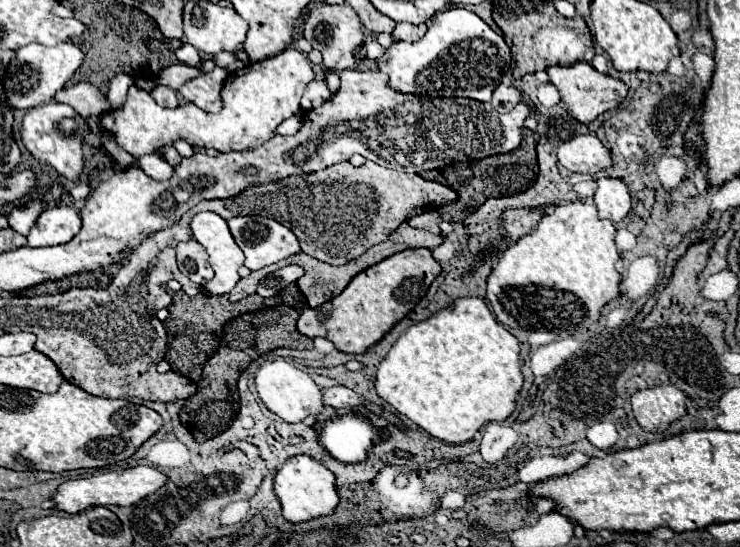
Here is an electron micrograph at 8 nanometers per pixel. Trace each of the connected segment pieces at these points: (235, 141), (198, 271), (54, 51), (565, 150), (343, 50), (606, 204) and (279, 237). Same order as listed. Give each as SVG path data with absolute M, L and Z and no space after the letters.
M290 47L270 59L256 61L244 69L232 71L222 89L224 107L216 115L202 111L194 103L180 105L176 109L160 107L150 93L132 85L128 89L126 105L122 109L114 109L102 115L102 127L104 131L112 133L118 145L134 157L156 153L160 145L172 145L176 139L184 139L198 149L208 149L208 147L216 151L256 149L264 141L274 137L274 129L284 119L302 113L300 97L314 77L316 77L314 67L304 57L304 53Z
M196 239L178 243L176 257L178 257L180 271L190 281L194 281L196 285L204 287L214 277L214 271L210 267L210 261L208 261L208 255L206 255L206 249Z
M68 41L56 47L44 47L38 43L30 43L16 51L16 59L18 63L8 65L8 73L4 79L4 91L6 91L10 109L26 111L26 109L50 103L54 95L66 85L66 81L70 81L70 77L76 73L76 69L84 61L84 53Z
M596 133L578 135L558 149L558 163L576 173L598 173L612 167L612 155Z
M322 5L316 7L314 11L308 13L306 23L304 23L304 37L310 41L310 45L322 53L324 63L332 71L344 71L352 69L358 59L354 59L352 51L362 45L362 29L360 29L360 19L356 11L350 5Z
M612 177L598 179L594 203L598 207L598 215L614 223L620 223L632 209L632 197L628 185L622 179L612 179Z
M234 217L228 221L230 233L244 251L244 265L258 271L300 251L296 235L282 223L268 217Z

